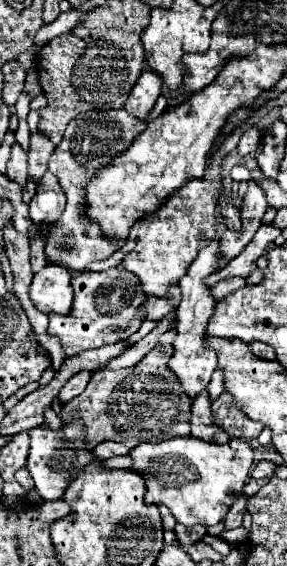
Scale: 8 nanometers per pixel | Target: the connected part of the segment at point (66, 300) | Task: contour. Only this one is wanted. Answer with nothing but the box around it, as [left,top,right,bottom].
[29,264,73,314]

